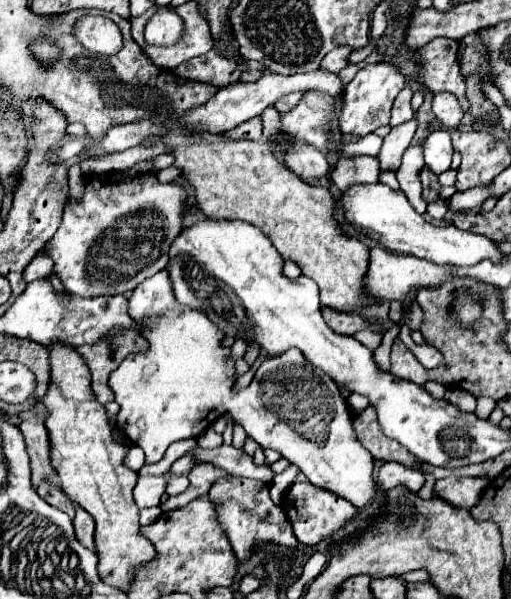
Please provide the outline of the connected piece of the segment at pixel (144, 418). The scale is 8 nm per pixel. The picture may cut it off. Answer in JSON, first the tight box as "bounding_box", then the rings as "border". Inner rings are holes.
{"bounding_box":[109,270,377,508],"border":[[[167,270],[153,274],[133,290],[129,298],[129,314],[143,326],[143,336],[149,340],[151,348],[145,354],[127,356],[119,368],[111,372],[109,384],[115,392],[115,402],[121,406],[117,414],[117,428],[133,440],[133,444],[143,448],[145,464],[159,462],[169,444],[185,438],[197,438],[211,426],[211,422],[225,412],[231,412],[235,422],[245,428],[247,436],[263,448],[277,450],[315,486],[327,488],[359,508],[371,502],[377,488],[373,478],[373,456],[369,456],[369,450],[361,448],[353,432],[353,416],[339,392],[339,386],[325,372],[313,368],[297,348],[287,350],[279,358],[267,358],[259,366],[251,384],[241,392],[233,392],[235,366],[225,360],[229,350],[221,346],[223,332],[205,316],[205,312],[187,308],[175,300]]]}

